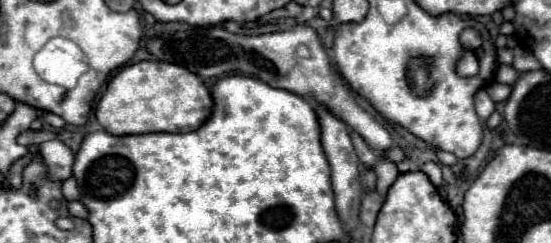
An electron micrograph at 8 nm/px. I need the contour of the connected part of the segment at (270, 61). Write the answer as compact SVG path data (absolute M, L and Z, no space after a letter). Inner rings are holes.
M178 23L178 25L170 25L170 31L152 39L148 43L148 51L156 59L184 65L200 77L220 77L224 73L234 71L234 73L258 77L260 81L272 87L316 99L318 103L326 105L336 117L340 117L352 129L356 129L372 149L386 151L392 147L388 129L380 125L362 107L358 107L350 91L342 83L338 83L332 63L312 27L296 25L286 31L246 37L246 35L228 33L222 27L190 27L190 25Z

